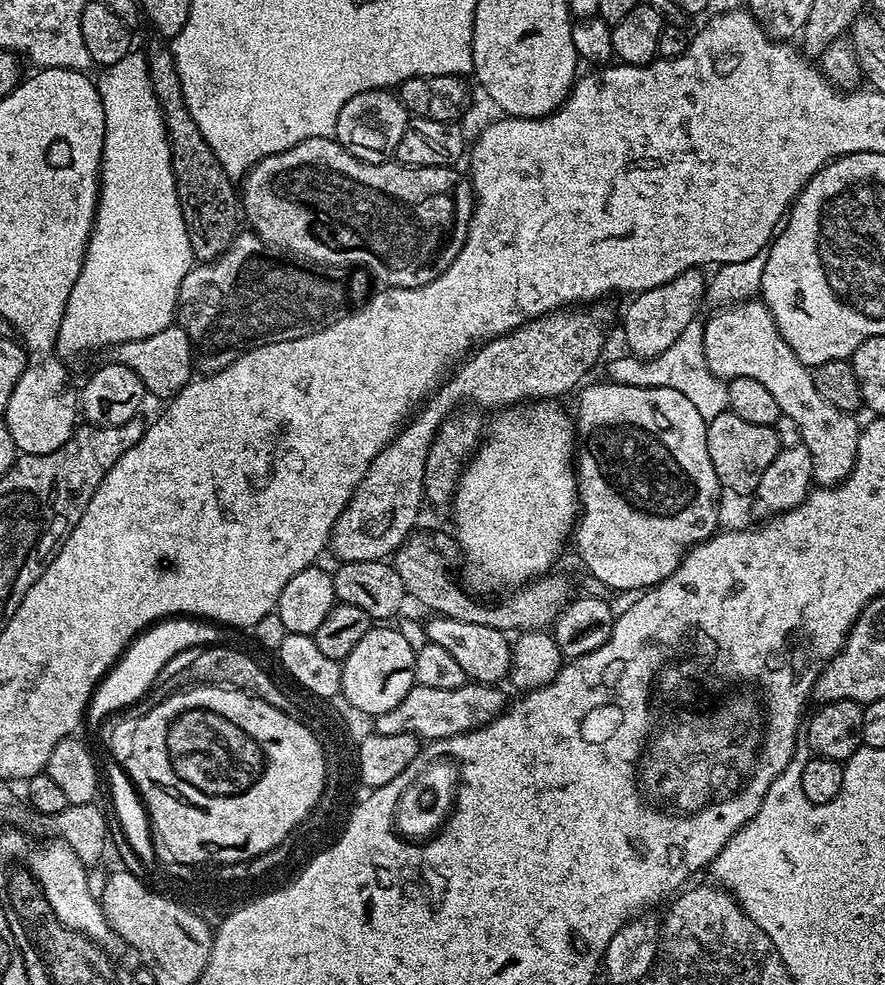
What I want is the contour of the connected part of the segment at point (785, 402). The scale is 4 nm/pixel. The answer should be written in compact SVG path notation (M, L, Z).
M742 300L713 312L716 313L709 320L703 321L704 349L710 370L725 382L743 376L762 382L762 386L770 390L774 402L778 402L780 415L794 418L798 425L800 442L810 450L812 480L820 486L845 480L852 473L858 454L861 425L856 424L857 417L838 410L838 406L830 406L830 402L818 394L812 369L790 350L763 300Z

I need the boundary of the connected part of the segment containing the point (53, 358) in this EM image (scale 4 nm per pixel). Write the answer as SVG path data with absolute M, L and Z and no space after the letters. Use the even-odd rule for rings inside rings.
M31 342L22 345L27 358L21 378L11 391L2 422L7 426L10 436L19 453L41 456L53 453L69 440L75 432L80 416L79 389L57 353L55 343L45 348L35 348Z

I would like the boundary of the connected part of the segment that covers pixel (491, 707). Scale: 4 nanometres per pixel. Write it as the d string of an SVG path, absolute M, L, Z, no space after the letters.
M475 682L458 686L458 690L437 690L417 684L398 706L394 706L394 710L386 710L386 714L375 717L374 731L378 734L410 734L424 742L461 736L475 728L484 728L504 711L506 699L500 690L490 684Z

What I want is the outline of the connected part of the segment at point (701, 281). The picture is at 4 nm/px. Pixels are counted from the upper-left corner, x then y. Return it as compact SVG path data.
M690 268L685 272L678 274L676 278L664 283L662 286L652 287L648 291L637 293L625 314L624 314L624 340L628 346L627 351L637 359L649 360L651 357L657 357L662 354L663 350L671 345L690 326L692 320L697 319L696 307L699 306L700 300L706 296L706 276L701 269Z

